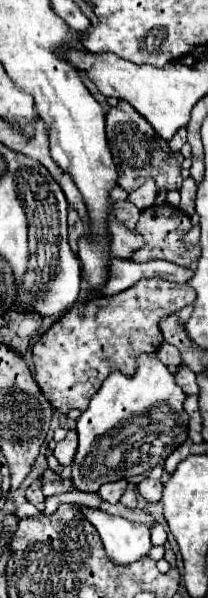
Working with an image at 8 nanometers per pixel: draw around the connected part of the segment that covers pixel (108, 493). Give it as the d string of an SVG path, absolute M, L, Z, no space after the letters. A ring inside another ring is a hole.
M120 479L120 481L116 481L116 483L106 483L106 485L102 485L100 491L98 491L98 495L100 495L104 501L108 501L108 503L118 503L118 499L120 499L122 493L126 491L126 487L128 487L128 481L126 481L126 479Z

